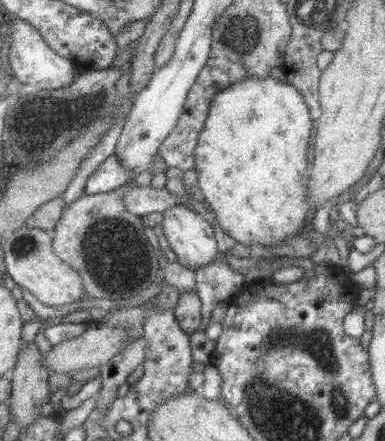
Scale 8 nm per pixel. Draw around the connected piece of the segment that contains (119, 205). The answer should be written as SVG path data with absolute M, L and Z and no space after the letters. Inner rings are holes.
M151 169L138 173L132 182L107 193L87 195L67 207L54 236L54 249L84 280L84 290L94 300L107 298L121 300L137 296L153 282L164 279L164 268L159 266L155 248L151 246L143 218L128 210L123 194L132 187L145 187L153 180Z

